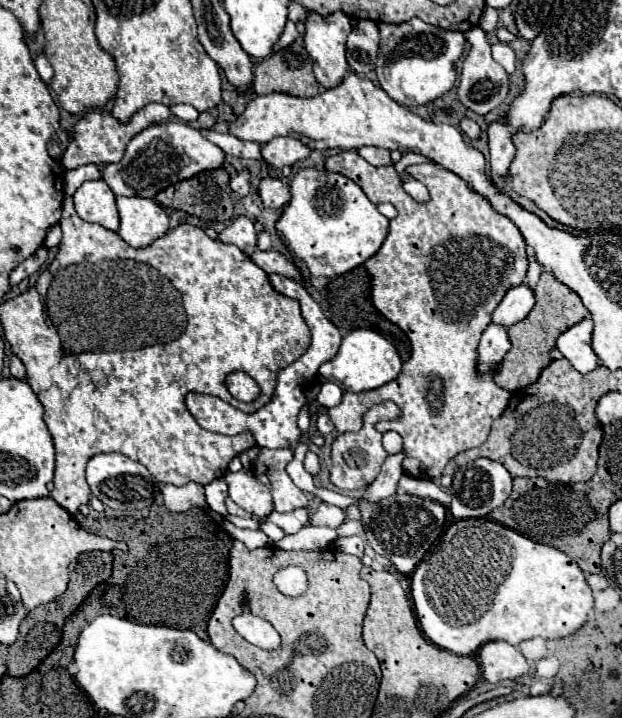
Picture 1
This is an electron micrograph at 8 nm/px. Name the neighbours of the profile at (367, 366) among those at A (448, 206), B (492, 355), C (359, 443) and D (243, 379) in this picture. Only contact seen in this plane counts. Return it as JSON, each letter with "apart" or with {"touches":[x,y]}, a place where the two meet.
{"A":{"touches":[379,387]},"B":"apart","C":"apart","D":"apart"}

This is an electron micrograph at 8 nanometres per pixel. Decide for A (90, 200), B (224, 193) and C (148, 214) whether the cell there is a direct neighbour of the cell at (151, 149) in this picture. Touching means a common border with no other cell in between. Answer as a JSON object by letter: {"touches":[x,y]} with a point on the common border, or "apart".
{"A":{"touches":[108,186]},"B":{"touches":[189,177]},"C":{"touches":[135,195]}}

